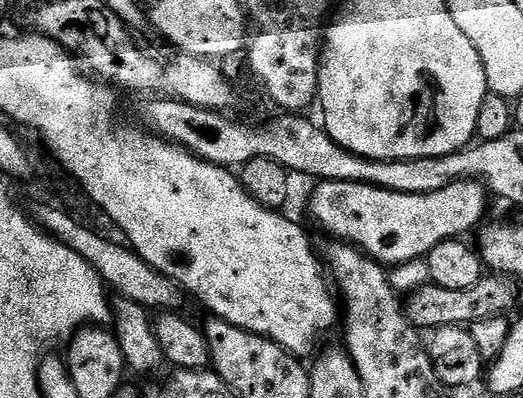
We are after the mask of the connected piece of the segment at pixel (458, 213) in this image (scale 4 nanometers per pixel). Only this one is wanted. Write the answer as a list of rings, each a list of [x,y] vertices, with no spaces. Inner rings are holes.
[[[476,179],[456,181],[443,187],[443,191],[431,191],[427,195],[387,191],[358,181],[317,181],[314,186],[309,213],[317,220],[318,227],[329,233],[325,235],[348,241],[372,261],[386,267],[428,258],[439,243],[464,238],[464,233],[472,234],[486,220],[487,190]]]

